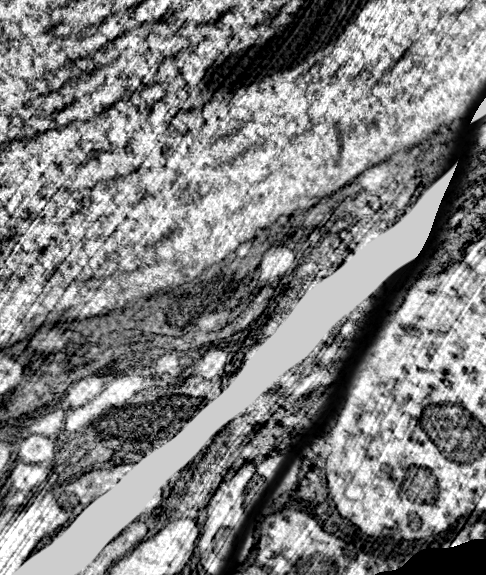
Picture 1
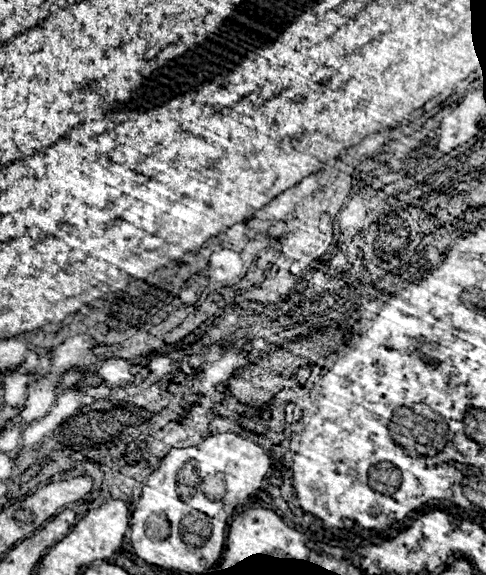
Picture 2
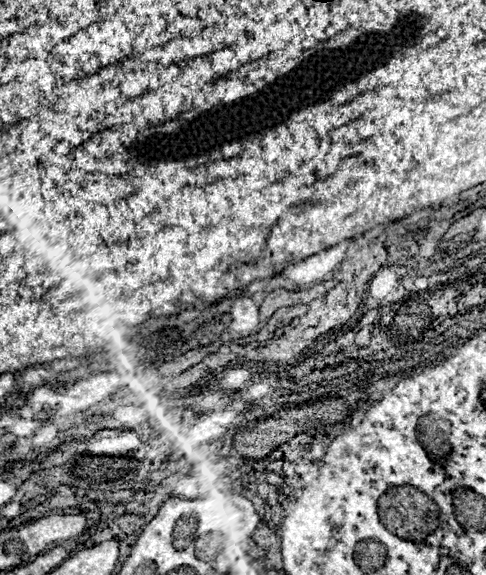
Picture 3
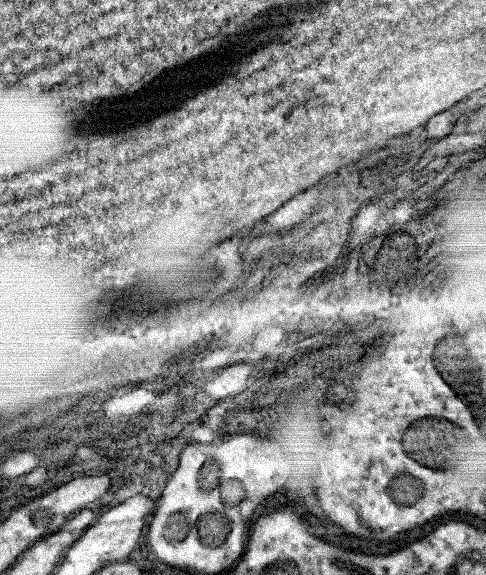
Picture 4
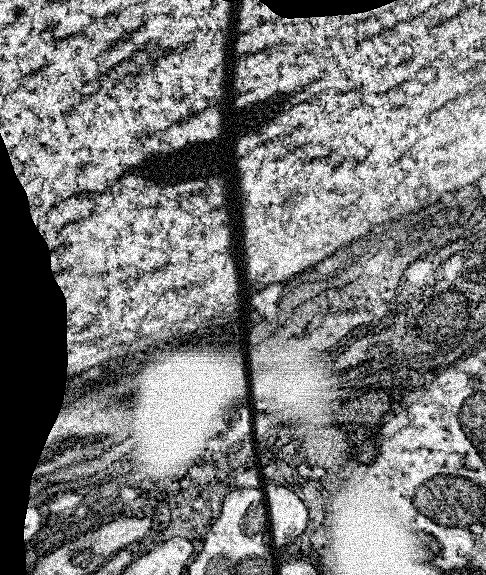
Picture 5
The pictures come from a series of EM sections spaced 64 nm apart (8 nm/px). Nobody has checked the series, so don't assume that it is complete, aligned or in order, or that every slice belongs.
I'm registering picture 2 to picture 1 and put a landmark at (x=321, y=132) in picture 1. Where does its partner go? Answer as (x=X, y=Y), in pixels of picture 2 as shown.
(x=263, y=138)

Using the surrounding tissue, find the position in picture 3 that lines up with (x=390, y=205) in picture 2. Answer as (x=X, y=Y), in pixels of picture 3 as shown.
(x=416, y=285)

